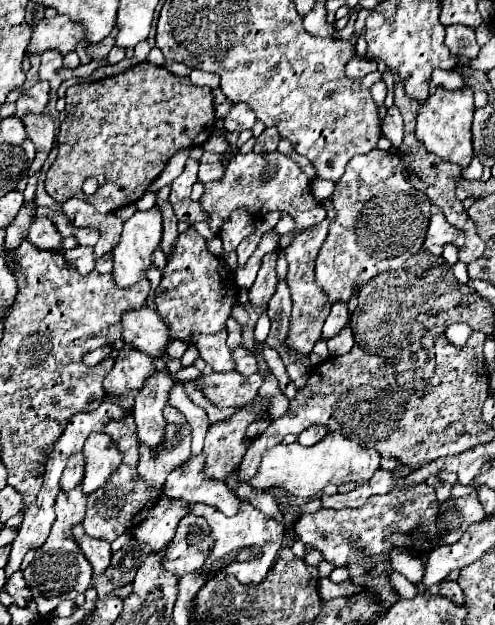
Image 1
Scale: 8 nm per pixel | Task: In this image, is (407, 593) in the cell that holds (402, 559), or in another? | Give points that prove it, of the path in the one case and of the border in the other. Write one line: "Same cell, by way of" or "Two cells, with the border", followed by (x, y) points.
Two cells, with the border (393, 570), (396, 572), (400, 572), (400, 574), (403, 574), (406, 578), (408, 578), (408, 580), (410, 580), (412, 584), (417, 585), (419, 593)

